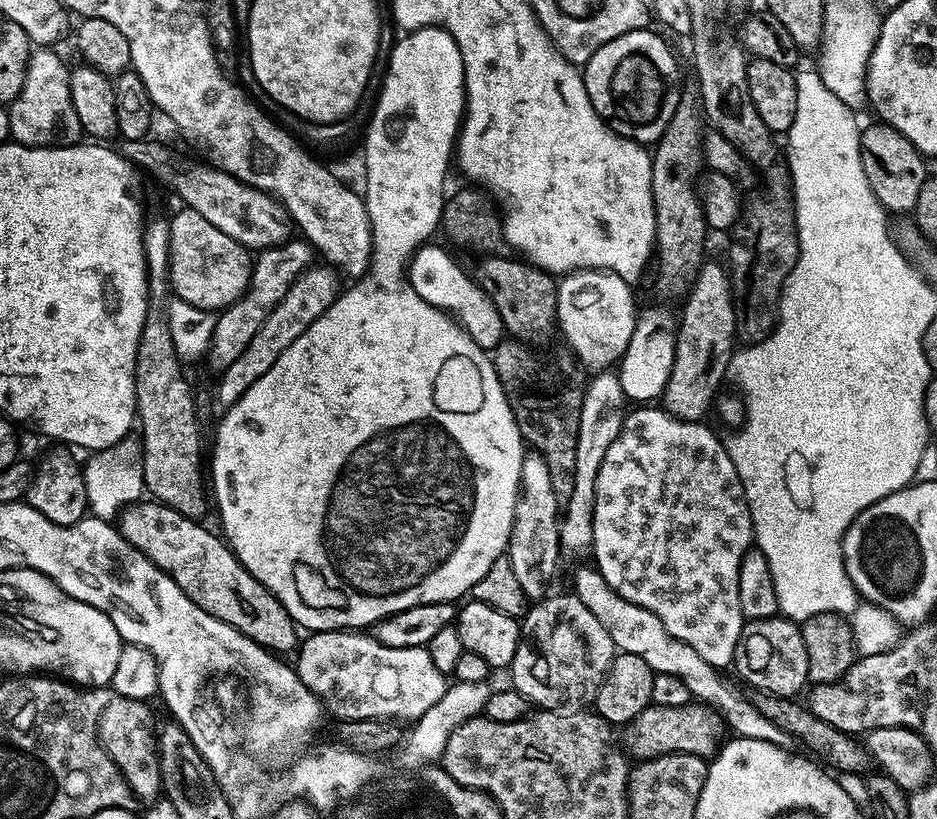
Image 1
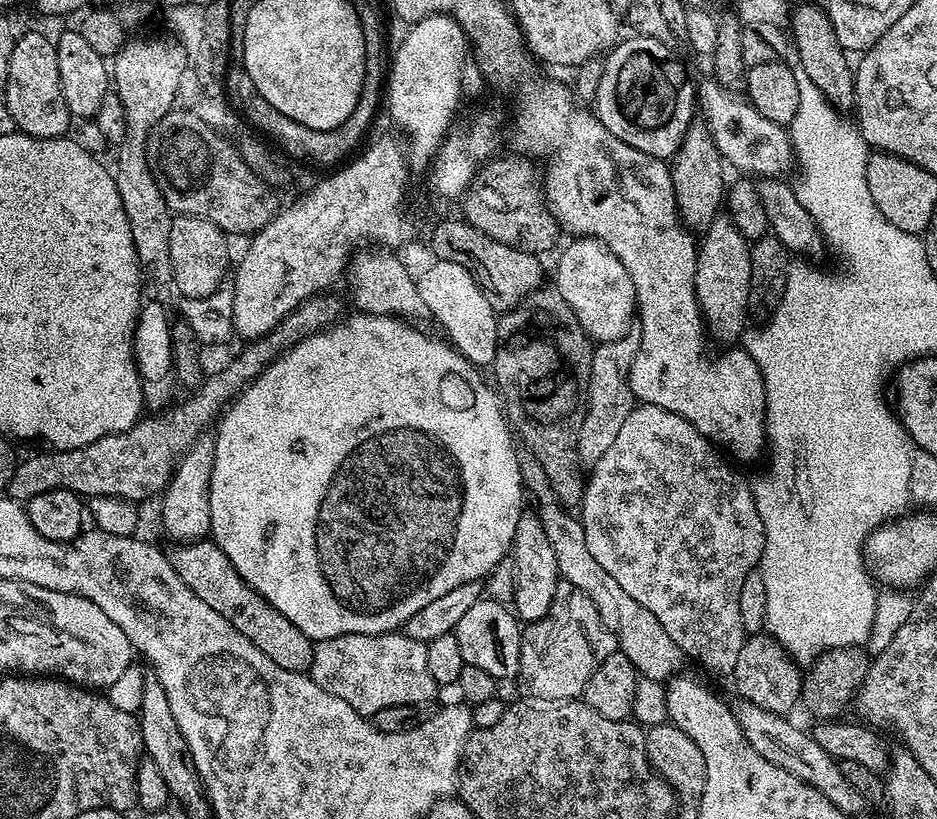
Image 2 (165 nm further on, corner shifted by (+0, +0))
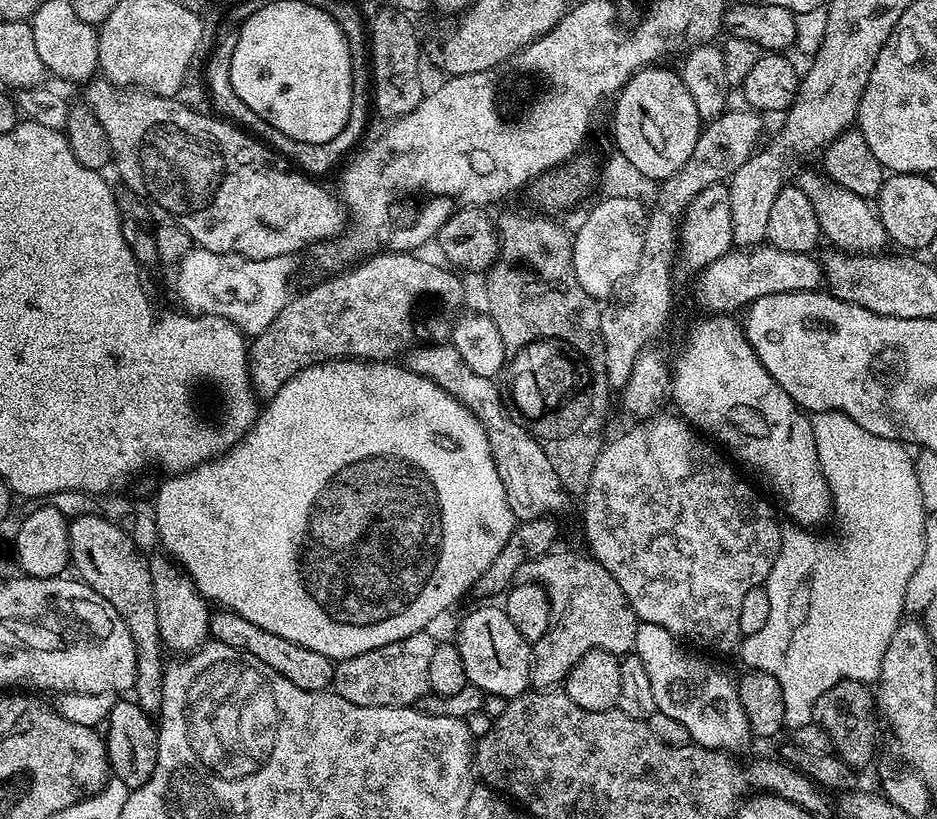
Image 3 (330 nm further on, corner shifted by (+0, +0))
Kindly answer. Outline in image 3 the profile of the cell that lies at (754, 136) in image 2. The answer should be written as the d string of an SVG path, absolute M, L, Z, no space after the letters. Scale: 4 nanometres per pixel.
M810 172L803 176L802 180L799 179L799 186L803 192L809 196L816 214L816 218L819 222L819 228L823 237L827 238L833 243L831 244L835 249L839 251L845 251L849 254L861 254L861 255L873 255L881 253L881 250L888 244L888 239L885 234L885 227L882 226L879 215L875 212L875 209L864 199L844 188L838 187L837 184L828 179L823 173Z

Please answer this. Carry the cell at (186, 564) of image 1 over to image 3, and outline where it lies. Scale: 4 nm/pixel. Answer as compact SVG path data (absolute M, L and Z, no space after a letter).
M213 611L210 616L210 632L219 643L230 646L234 650L242 650L246 654L258 658L258 662L266 662L266 666L270 666L270 670L274 670L278 674L282 674L282 678L294 682L294 686L298 686L298 690L327 692L333 687L336 678L336 664L330 657L318 654L306 646L298 646L286 638L278 638L278 634L270 634L270 630L262 630L258 626L246 622L246 618L242 618L237 612Z

